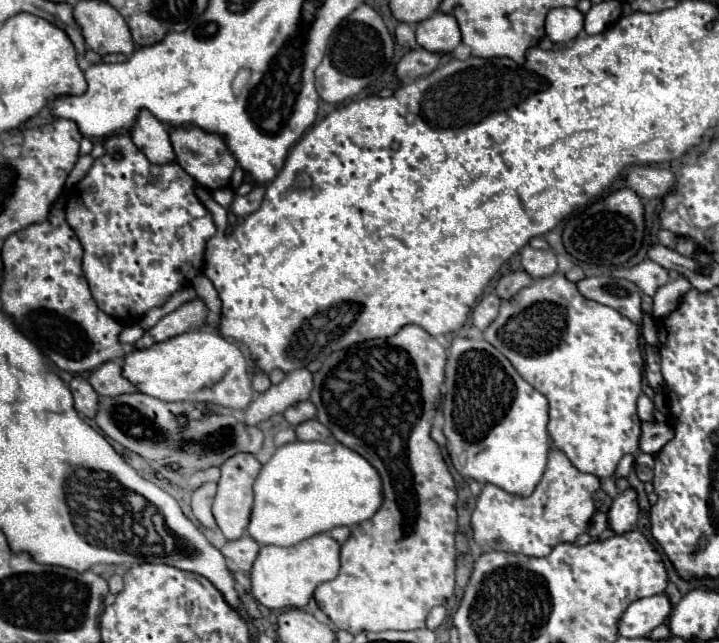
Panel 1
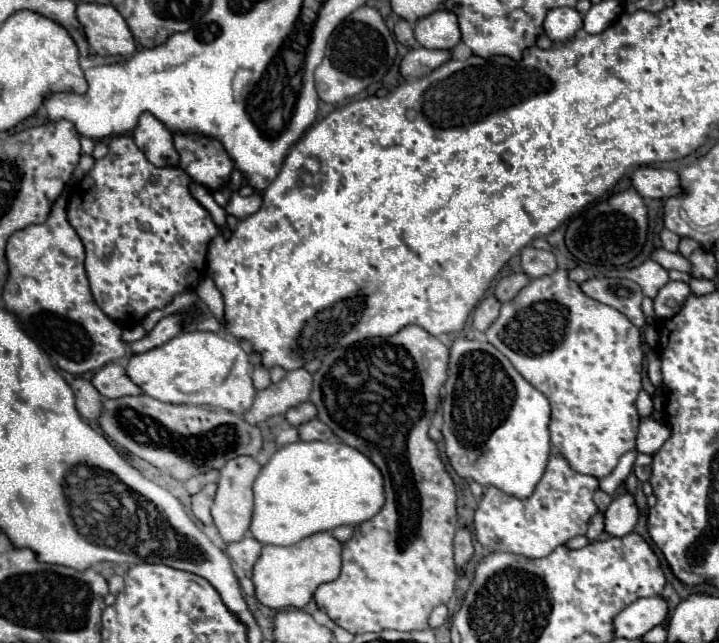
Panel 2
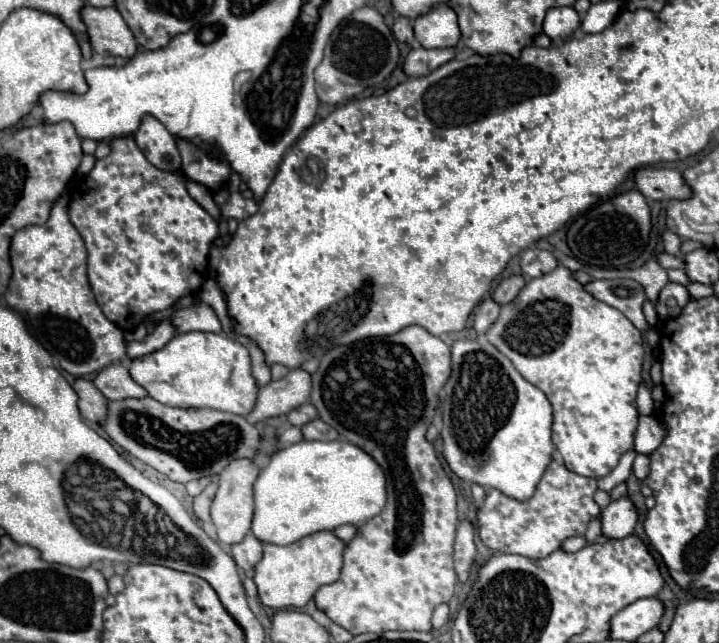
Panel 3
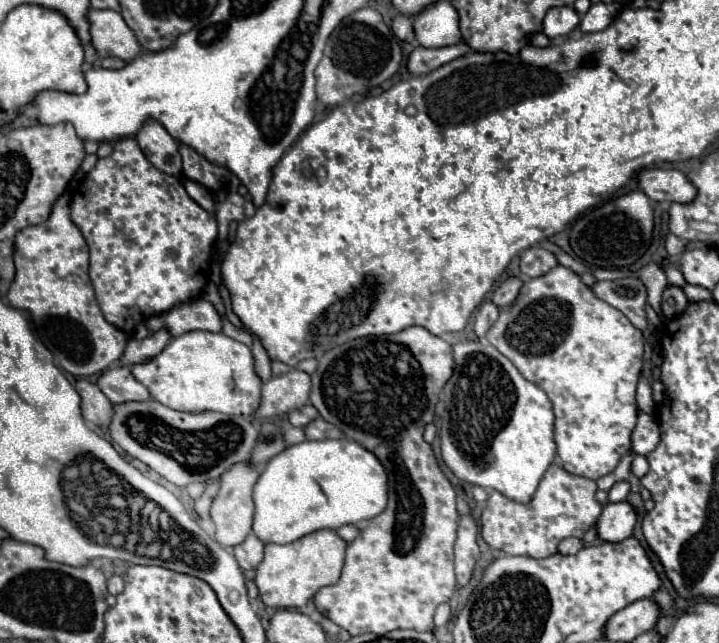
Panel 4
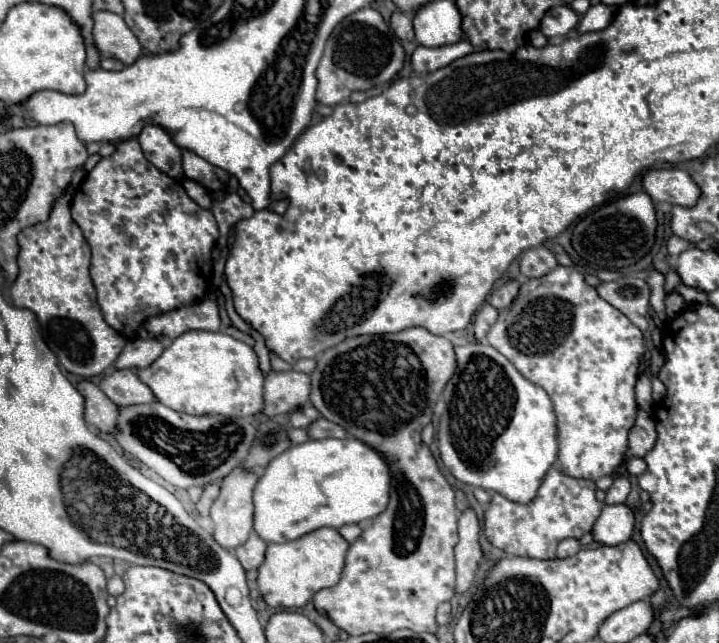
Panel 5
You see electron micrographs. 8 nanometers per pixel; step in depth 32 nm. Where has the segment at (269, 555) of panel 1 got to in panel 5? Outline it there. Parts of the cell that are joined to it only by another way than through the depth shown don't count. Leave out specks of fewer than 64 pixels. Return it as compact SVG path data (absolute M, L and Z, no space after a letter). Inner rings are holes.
M334 528L314 530L286 544L268 544L266 558L258 568L258 590L272 608L302 608L322 588L340 580L348 542Z

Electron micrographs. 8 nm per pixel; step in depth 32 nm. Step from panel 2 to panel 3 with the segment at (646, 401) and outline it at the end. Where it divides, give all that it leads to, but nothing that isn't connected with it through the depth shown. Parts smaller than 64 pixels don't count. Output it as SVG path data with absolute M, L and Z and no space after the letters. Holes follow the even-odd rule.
M640 384L636 404L638 404L638 412L642 416L650 416L652 414L652 396L650 396L650 390L644 384Z

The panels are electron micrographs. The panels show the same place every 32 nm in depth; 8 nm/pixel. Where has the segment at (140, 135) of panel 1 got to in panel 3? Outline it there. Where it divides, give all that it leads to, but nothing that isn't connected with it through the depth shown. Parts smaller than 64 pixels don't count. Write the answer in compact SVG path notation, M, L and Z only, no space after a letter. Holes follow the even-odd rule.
M144 116L144 124L134 132L134 140L144 156L160 170L178 170L180 154L174 136L154 118Z

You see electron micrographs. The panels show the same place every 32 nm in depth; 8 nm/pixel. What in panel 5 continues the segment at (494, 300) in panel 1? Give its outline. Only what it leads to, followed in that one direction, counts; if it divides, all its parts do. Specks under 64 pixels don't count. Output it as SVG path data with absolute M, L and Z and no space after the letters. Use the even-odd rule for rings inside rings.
M484 304L480 308L480 312L476 314L476 320L474 320L474 334L478 340L482 340L486 336L486 332L496 322L496 318L498 318L498 310L492 308L492 304Z

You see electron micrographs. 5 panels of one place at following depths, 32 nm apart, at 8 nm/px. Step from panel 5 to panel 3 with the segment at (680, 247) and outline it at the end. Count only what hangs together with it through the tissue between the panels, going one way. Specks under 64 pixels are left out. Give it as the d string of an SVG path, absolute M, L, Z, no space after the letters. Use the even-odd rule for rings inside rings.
M666 230L664 234L662 234L662 240L664 240L664 250L666 252L670 252L670 254L680 254L680 238L674 234L674 232L670 232L670 230Z

